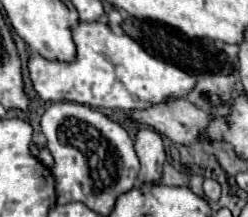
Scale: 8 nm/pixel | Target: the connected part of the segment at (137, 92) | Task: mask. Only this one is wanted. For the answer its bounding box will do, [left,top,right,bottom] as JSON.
[29,21,195,109]

